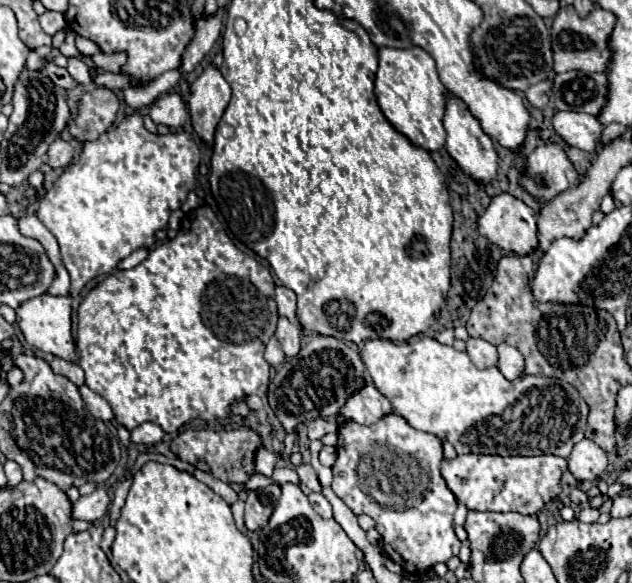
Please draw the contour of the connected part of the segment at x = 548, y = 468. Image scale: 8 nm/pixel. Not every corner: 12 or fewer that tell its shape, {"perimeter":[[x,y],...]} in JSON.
{"perimeter":[[458,455],[442,477],[474,511],[536,515],[556,499],[556,455]]}

